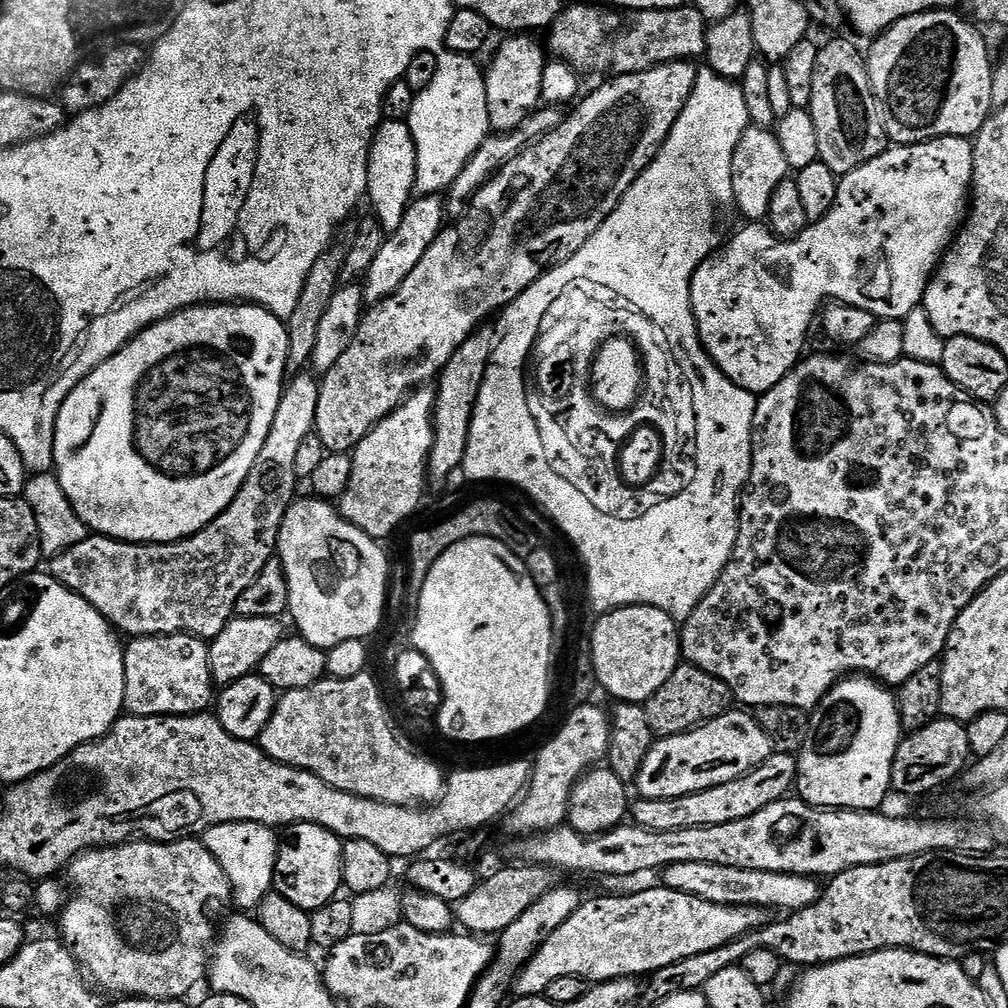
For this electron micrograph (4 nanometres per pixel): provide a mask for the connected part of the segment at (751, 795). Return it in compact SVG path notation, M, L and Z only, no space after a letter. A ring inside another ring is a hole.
M773 751L772 757L762 762L753 772L747 772L742 778L734 778L734 782L722 782L722 786L710 786L710 790L698 790L694 794L682 794L682 798L640 798L631 805L630 816L635 823L646 830L690 830L690 826L723 826L725 822L739 822L742 818L750 818L750 814L758 814L770 802L778 802L793 791L798 780L798 760L793 753Z

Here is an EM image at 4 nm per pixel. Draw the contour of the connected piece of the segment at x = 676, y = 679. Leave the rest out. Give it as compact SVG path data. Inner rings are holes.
M687 662L680 663L674 670L674 674L666 678L662 690L655 692L643 703L646 718L650 718L650 726L660 738L677 736L683 732L690 732L694 728L700 728L729 711L733 704L734 697L732 691L726 686L726 682Z

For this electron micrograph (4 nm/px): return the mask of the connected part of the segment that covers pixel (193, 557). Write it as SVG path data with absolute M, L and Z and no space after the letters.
M299 374L287 381L274 422L270 422L270 434L266 434L266 443L258 454L258 462L254 462L246 482L217 520L188 539L174 540L170 544L134 544L113 540L111 536L92 534L78 542L78 546L67 548L61 556L51 557L51 575L71 592L86 598L86 602L90 602L90 606L94 606L94 610L98 610L98 614L106 617L117 633L125 637L169 636L187 632L190 636L211 642L215 636L222 634L222 630L236 616L238 598L242 598L250 582L262 574L266 562L277 555L282 518L298 496L296 458L302 441L313 435L316 427L320 393L320 380L315 375L306 375Z

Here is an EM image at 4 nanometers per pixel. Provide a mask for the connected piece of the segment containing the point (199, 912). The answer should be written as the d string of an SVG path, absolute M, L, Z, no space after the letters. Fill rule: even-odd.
M133 838L126 844L93 848L77 856L66 875L76 887L76 897L73 900L71 897L63 905L59 917L60 928L64 931L62 939L86 969L87 975L105 993L116 992L112 994L124 998L179 1000L187 997L191 988L198 987L203 976L205 979L210 949L214 944L214 928L212 932L208 907L219 900L231 901L233 894L232 884L222 866L218 866L214 854L210 854L199 839L161 844Z

